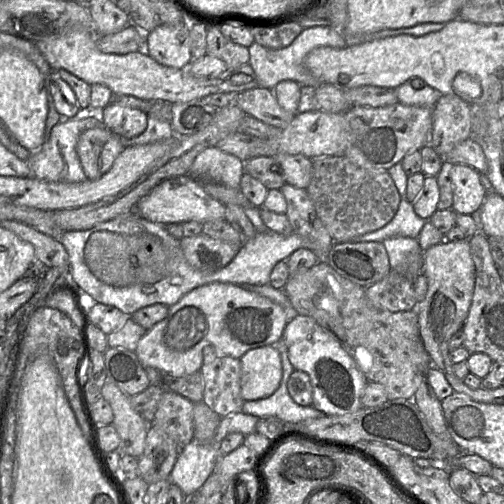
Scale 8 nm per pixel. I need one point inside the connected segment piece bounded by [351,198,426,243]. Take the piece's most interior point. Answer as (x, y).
(406, 223)

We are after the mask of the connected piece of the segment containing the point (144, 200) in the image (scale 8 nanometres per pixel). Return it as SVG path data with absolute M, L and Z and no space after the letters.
M187 174L166 179L156 185L138 201L134 211L158 224L183 224L188 221L205 223L225 218L226 206L208 195L198 179Z

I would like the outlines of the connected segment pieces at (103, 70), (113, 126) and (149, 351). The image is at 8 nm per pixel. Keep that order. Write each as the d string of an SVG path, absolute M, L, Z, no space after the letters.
M83 30L39 40L36 45L53 71L65 69L90 85L104 84L114 95L129 95L148 101L176 103L201 100L212 93L238 94L258 86L255 72L250 64L240 67L236 70L237 73L227 73L215 79L207 79L194 76L186 68L164 66L143 49L123 55L104 53L98 48L96 37Z
M110 103L102 109L102 122L113 133L133 138L146 130L148 115L131 106Z
M211 283L193 289L170 306L168 315L146 331L134 352L144 368L153 367L173 376L185 376L200 371L207 354L240 359L249 350L275 344L282 338L288 322L288 312L271 300L239 285Z

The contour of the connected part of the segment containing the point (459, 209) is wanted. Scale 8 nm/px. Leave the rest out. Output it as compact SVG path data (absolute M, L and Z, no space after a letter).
M454 164L452 169L454 199L452 209L458 214L477 211L486 198L486 189L480 174L466 164Z

